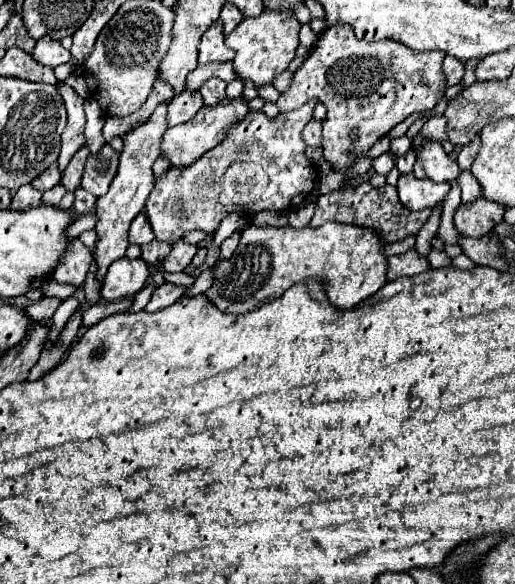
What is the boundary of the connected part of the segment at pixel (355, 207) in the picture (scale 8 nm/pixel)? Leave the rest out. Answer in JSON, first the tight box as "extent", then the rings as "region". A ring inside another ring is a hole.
{"extent":[310,182,432,244],"region":[[[364,182],[364,184],[358,184],[356,188],[346,186],[346,188],[334,190],[330,194],[322,194],[316,200],[316,212],[312,216],[310,226],[320,226],[320,224],[324,224],[328,220],[366,226],[366,228],[372,228],[378,234],[382,234],[382,238],[390,244],[390,242],[398,242],[398,240],[402,240],[406,236],[418,234],[418,230],[428,220],[430,212],[432,212],[430,208],[420,210],[420,212],[404,208],[404,204],[400,204],[400,200],[398,200],[396,188],[390,186],[390,184],[384,184],[382,188],[374,188],[374,186],[370,186],[370,182]],[[334,194],[340,194],[338,200],[334,200]]]}

